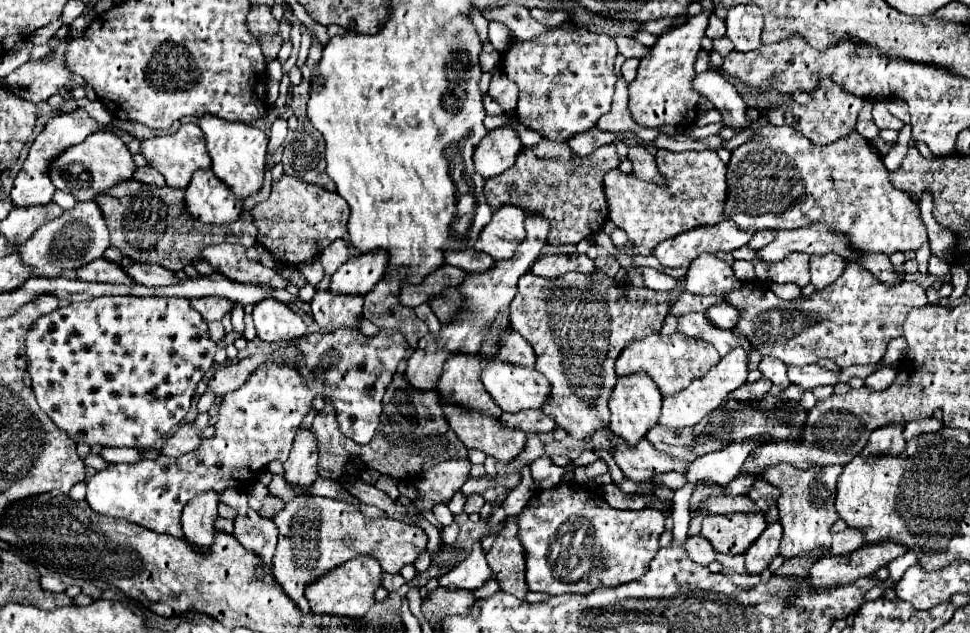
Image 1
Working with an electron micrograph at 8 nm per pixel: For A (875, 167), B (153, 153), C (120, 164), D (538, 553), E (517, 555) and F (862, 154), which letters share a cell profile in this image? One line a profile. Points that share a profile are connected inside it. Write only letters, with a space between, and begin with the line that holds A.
A F
B
C
D
E

